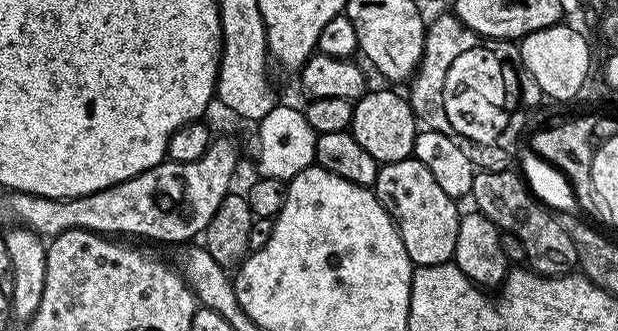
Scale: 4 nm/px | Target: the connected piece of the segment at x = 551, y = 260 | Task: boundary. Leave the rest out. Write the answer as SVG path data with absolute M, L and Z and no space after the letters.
M477 170L472 186L471 202L476 202L475 210L485 215L501 231L514 233L526 249L527 266L537 275L566 275L577 270L576 246L570 241L570 233L558 225L555 214L545 207L525 183L523 174L515 170Z

